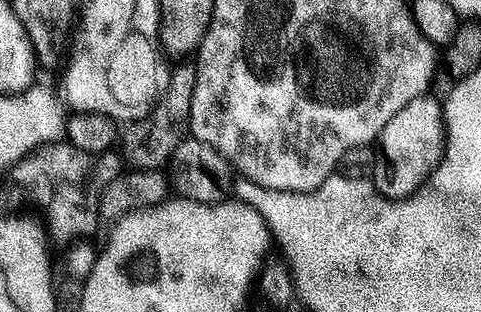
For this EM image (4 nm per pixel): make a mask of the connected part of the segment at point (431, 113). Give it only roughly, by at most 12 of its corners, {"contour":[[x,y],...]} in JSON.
{"contour":[[415,98],[377,139],[388,199],[410,196],[447,147],[440,99]]}

